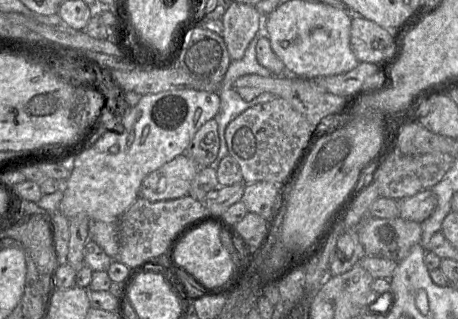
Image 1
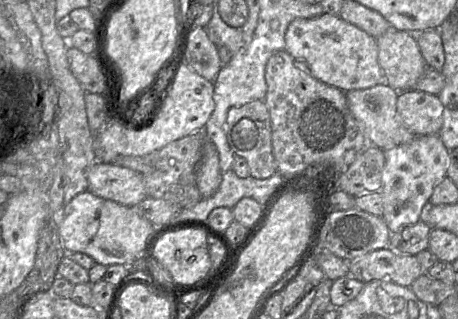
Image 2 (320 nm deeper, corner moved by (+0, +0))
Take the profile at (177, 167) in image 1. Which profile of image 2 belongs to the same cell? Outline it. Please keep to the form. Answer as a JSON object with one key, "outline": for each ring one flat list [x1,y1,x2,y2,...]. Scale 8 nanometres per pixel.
{"outline":[[96,161,89,168,88,190,128,207,136,206,147,197,142,174,102,161]]}

